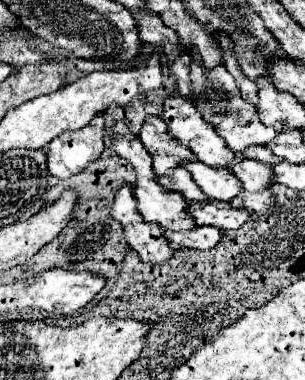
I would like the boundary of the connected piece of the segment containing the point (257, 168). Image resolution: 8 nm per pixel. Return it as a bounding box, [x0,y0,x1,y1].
[230,158,274,192]

